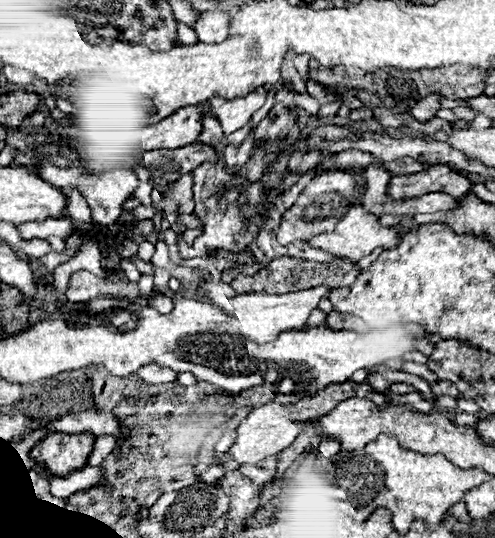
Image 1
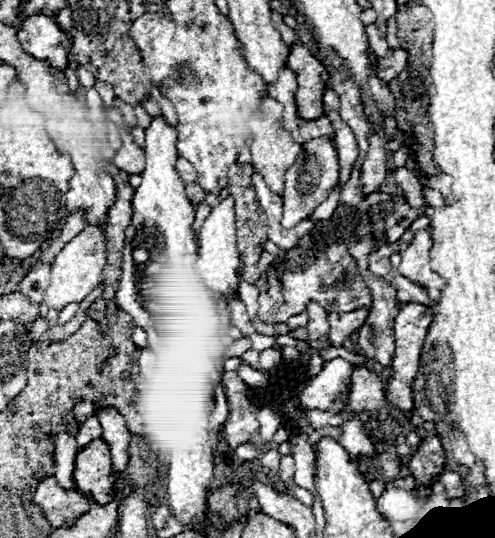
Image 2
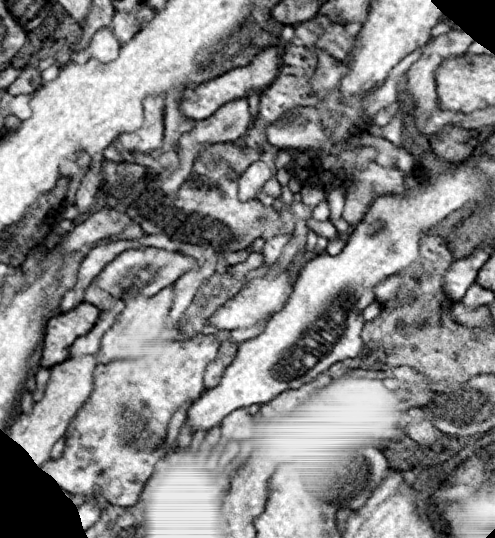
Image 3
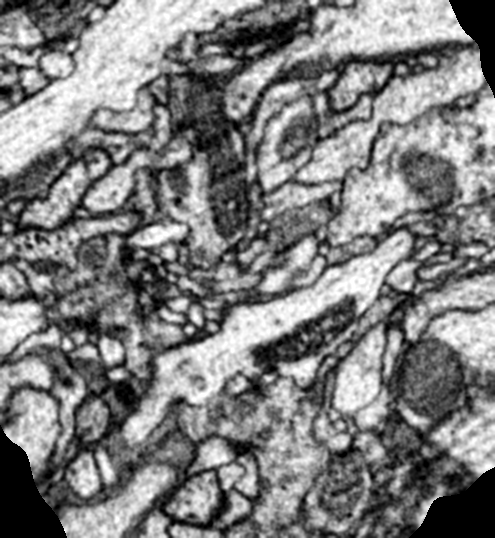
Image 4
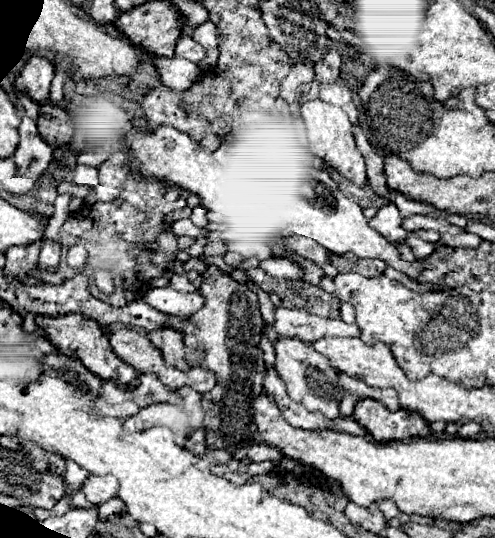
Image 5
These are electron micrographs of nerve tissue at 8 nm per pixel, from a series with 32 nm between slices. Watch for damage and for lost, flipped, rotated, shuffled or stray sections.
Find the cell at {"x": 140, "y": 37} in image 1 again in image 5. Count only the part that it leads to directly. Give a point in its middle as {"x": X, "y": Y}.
{"x": 13, "y": 472}

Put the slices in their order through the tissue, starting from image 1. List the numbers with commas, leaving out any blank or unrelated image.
1, 2, 3, 4, 5

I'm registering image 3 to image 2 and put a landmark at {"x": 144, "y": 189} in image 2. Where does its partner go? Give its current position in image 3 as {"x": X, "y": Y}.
{"x": 252, "y": 397}

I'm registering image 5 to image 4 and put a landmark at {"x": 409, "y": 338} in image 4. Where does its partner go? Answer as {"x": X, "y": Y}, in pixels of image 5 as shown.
{"x": 386, "y": 157}

